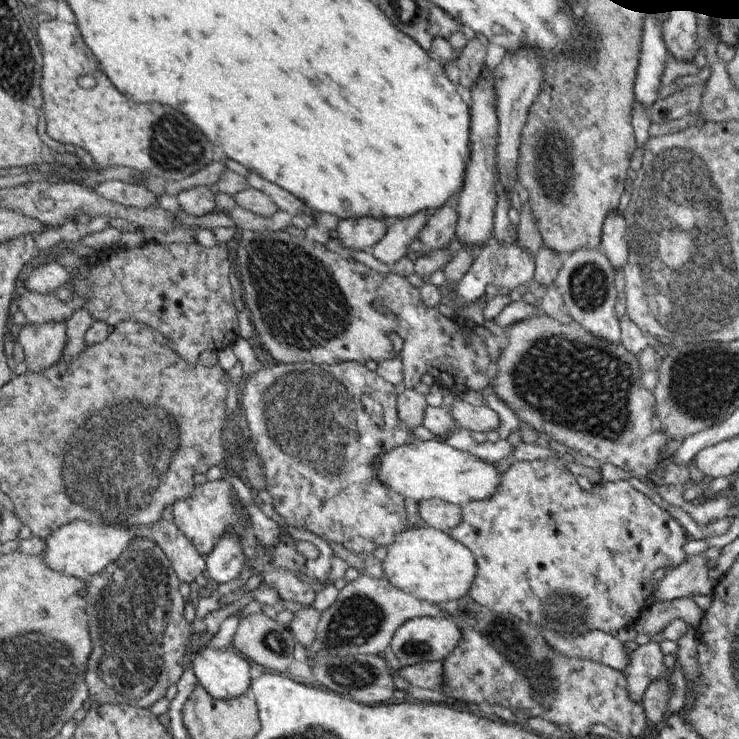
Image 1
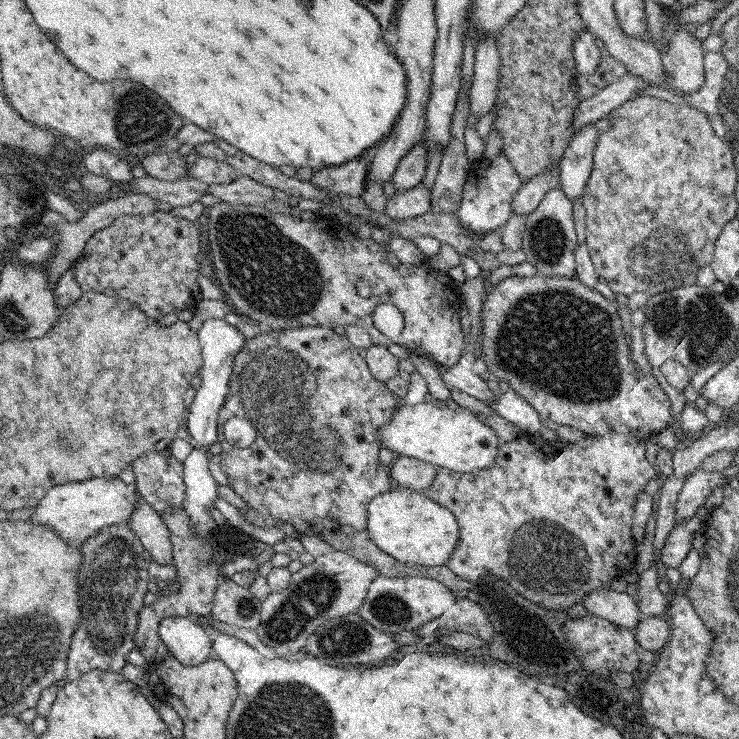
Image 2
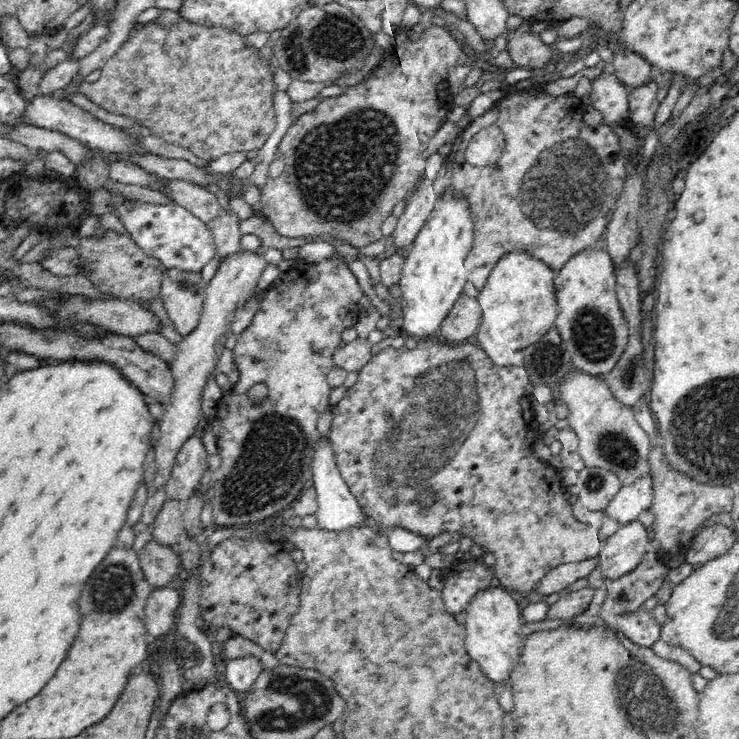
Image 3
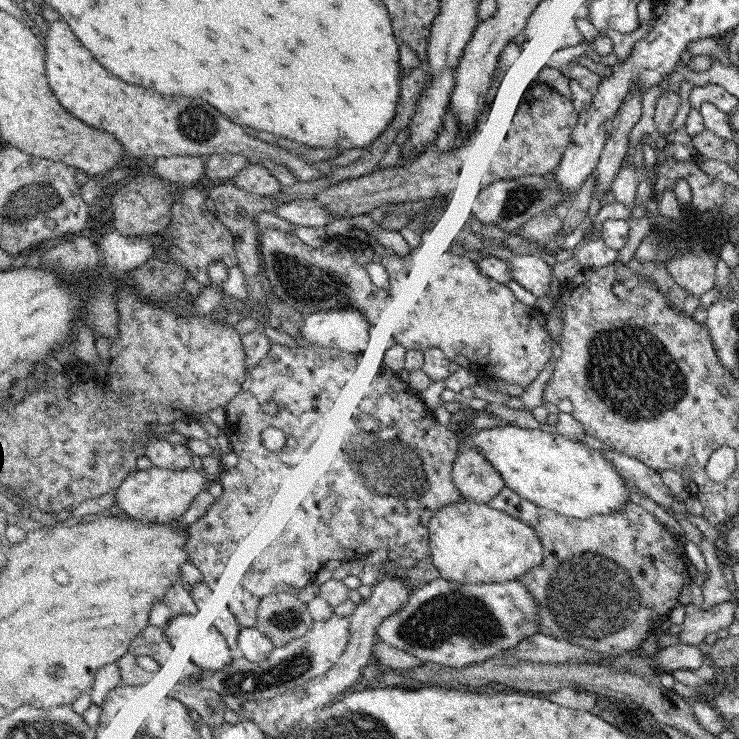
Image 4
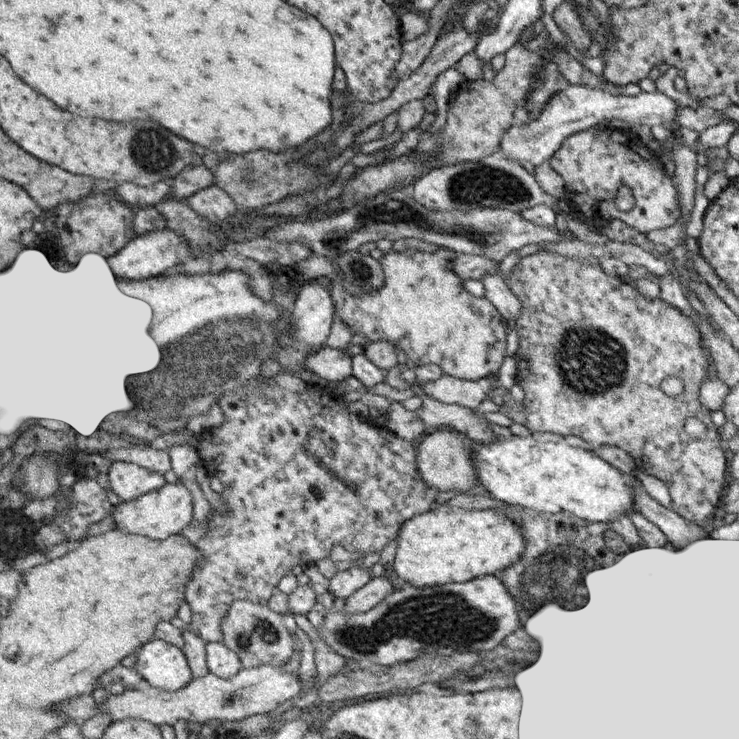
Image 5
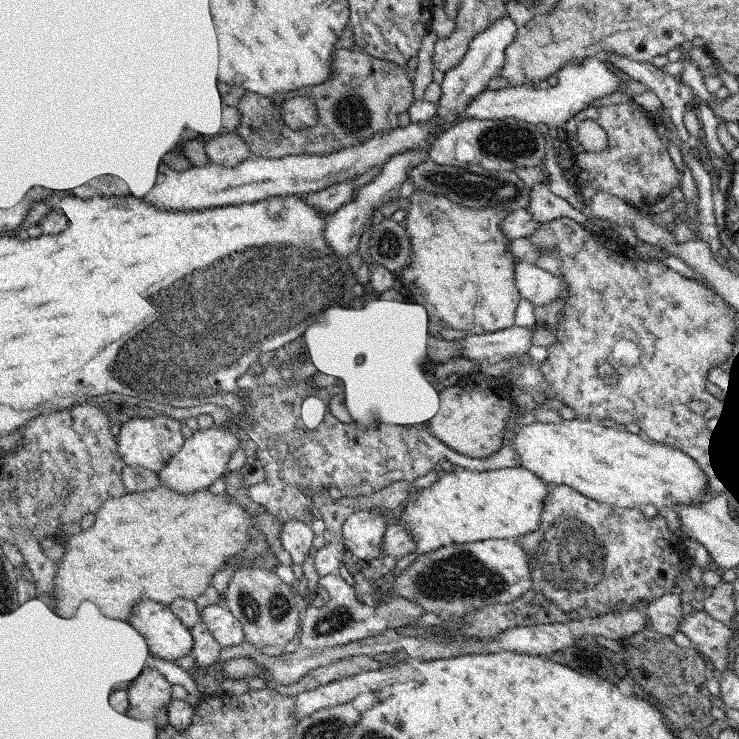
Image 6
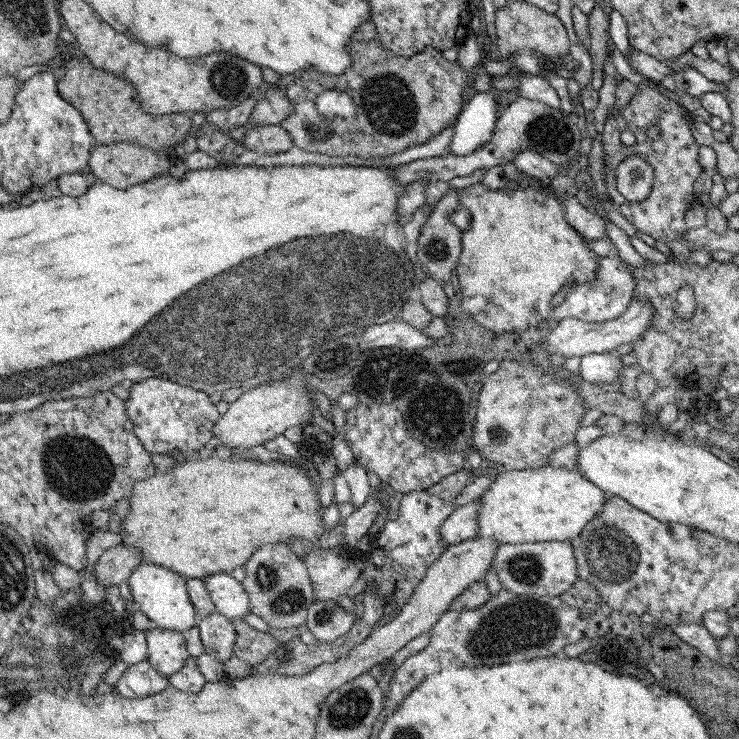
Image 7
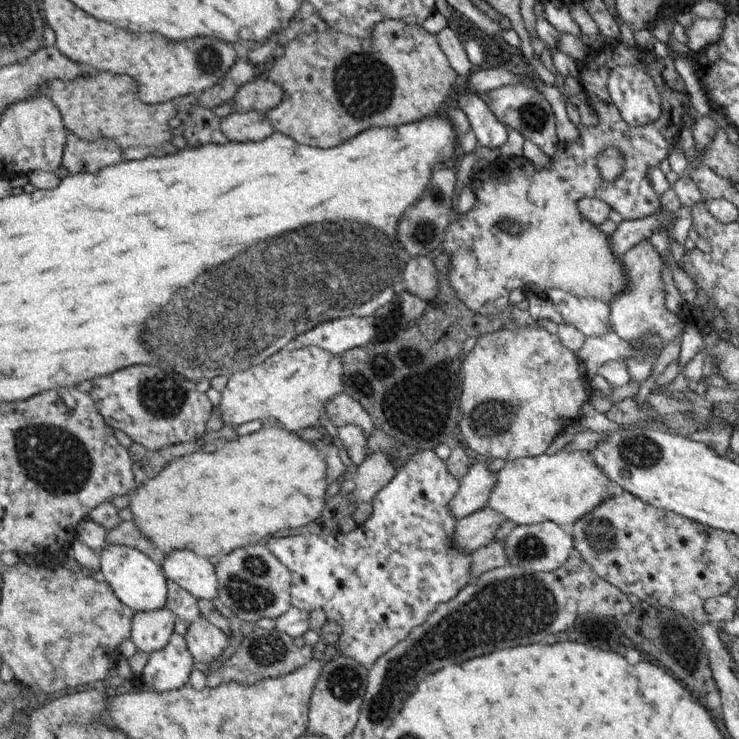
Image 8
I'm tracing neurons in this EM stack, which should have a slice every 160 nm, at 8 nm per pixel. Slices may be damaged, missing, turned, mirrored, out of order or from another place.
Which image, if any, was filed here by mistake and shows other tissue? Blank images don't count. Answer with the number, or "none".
none

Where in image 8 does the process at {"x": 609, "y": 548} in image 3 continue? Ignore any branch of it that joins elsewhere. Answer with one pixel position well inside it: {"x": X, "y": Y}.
{"x": 142, "y": 583}

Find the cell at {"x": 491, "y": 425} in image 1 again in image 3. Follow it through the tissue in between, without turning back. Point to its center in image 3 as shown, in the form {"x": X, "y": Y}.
{"x": 421, "y": 203}

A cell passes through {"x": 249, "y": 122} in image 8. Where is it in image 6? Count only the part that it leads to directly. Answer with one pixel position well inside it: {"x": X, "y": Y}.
{"x": 231, "y": 151}

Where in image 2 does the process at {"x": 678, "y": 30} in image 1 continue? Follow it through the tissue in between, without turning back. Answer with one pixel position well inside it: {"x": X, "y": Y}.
{"x": 627, "y": 4}

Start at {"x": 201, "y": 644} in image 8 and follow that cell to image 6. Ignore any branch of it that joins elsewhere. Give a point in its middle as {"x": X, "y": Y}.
{"x": 207, "y": 652}

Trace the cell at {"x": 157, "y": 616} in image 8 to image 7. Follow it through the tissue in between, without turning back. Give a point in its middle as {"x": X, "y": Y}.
{"x": 168, "y": 652}

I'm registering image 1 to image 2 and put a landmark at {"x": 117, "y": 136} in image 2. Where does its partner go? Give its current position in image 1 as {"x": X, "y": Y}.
{"x": 161, "y": 166}

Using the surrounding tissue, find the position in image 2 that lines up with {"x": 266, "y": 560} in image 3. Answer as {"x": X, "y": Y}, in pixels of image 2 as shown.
{"x": 180, "y": 271}

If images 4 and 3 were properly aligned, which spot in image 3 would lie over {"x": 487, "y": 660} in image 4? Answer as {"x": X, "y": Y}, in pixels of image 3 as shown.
{"x": 626, "y": 287}

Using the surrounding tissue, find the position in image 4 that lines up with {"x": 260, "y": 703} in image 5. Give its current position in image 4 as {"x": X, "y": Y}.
{"x": 288, "y": 687}

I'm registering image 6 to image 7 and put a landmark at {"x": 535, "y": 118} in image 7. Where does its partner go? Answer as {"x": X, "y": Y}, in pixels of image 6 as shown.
{"x": 500, "y": 117}

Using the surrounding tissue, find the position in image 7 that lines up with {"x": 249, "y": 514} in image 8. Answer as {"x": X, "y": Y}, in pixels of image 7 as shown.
{"x": 274, "y": 525}

